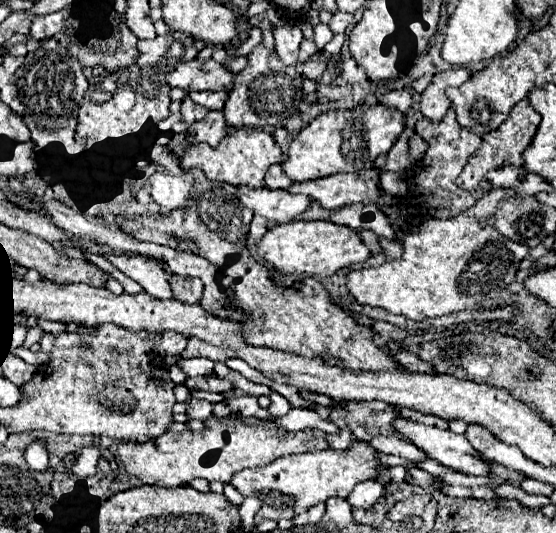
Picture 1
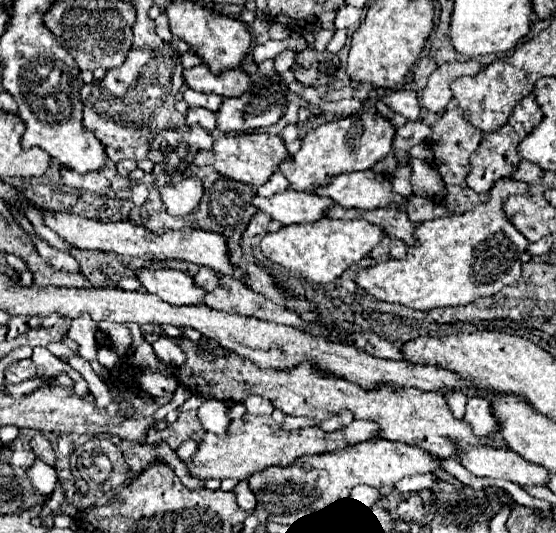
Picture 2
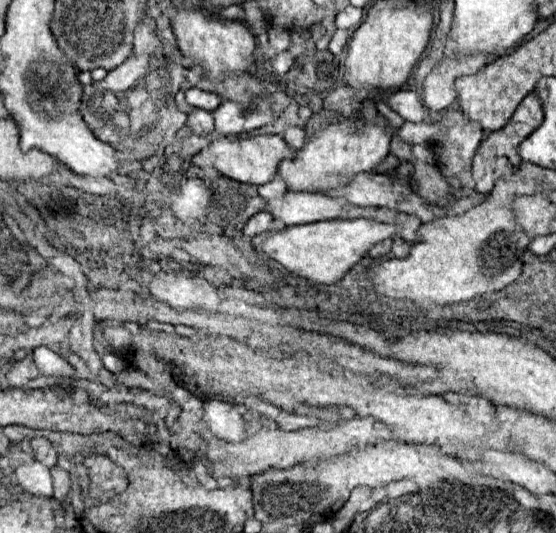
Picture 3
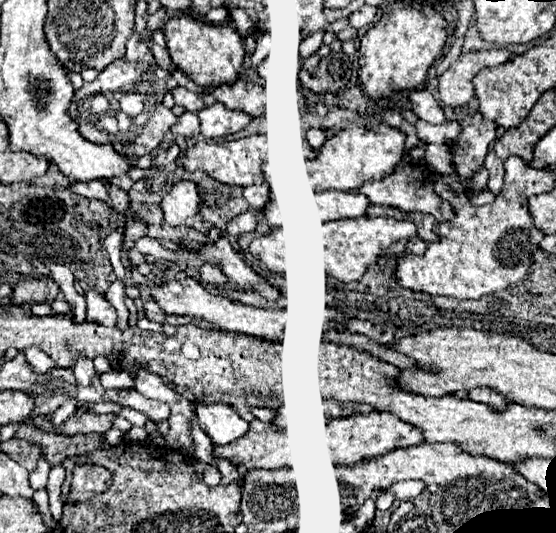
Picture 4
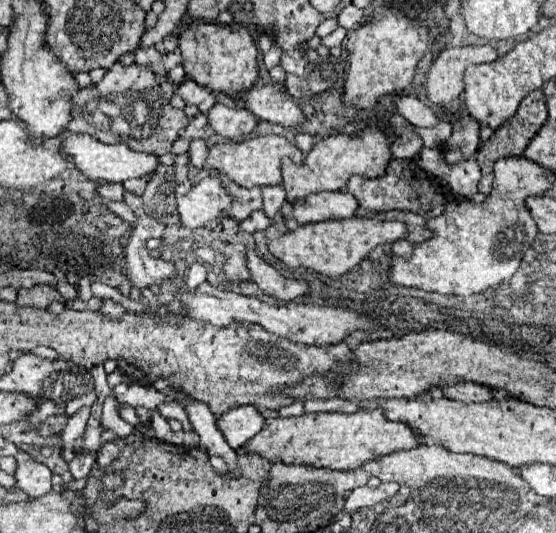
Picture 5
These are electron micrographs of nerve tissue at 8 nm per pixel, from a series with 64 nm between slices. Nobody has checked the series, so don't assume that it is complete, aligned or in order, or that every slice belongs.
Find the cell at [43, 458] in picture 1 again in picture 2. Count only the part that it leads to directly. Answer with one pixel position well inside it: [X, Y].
[43, 476]

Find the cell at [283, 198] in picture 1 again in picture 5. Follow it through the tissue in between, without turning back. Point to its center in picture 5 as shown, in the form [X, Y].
[318, 207]

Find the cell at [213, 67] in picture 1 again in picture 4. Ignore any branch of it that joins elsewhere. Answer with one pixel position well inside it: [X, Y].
[244, 96]

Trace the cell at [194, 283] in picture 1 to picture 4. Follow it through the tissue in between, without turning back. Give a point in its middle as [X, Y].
[211, 275]

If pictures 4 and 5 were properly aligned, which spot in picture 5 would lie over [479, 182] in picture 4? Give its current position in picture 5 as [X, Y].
[468, 183]

